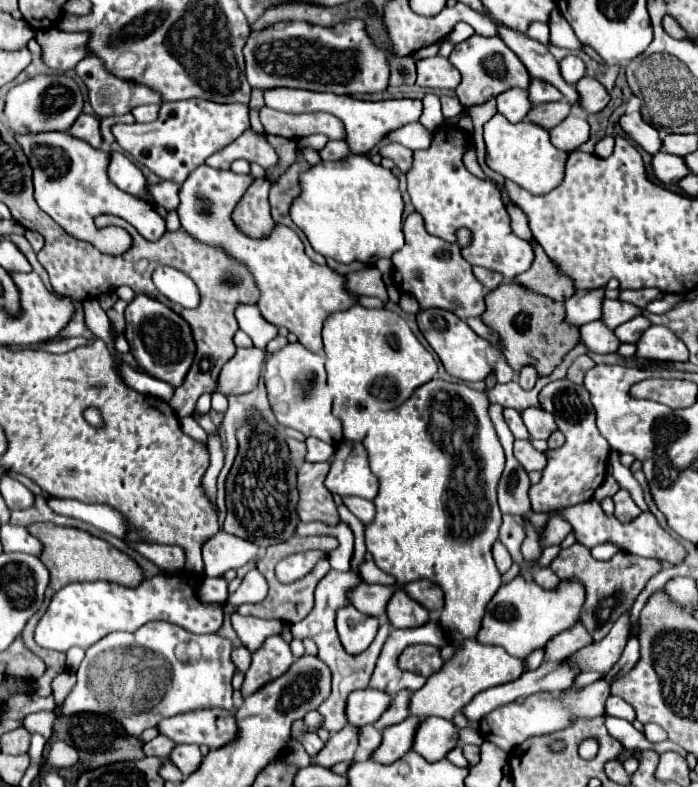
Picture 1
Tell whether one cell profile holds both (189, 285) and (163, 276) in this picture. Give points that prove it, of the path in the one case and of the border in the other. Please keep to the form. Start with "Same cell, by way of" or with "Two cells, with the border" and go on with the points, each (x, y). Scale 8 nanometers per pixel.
Same cell, by way of (176, 285)

